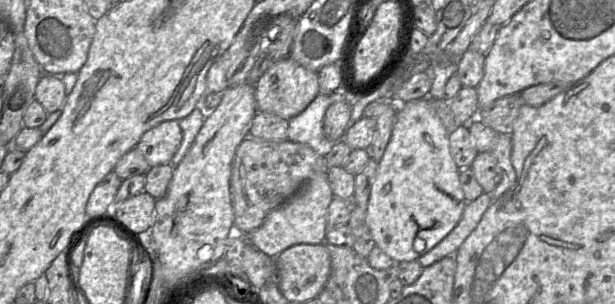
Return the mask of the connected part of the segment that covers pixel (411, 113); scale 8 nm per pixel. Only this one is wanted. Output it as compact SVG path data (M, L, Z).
M430 99L398 104L395 123L367 205L371 235L396 263L418 260L441 242L457 225L467 201L460 184L460 170L449 145L445 128Z

